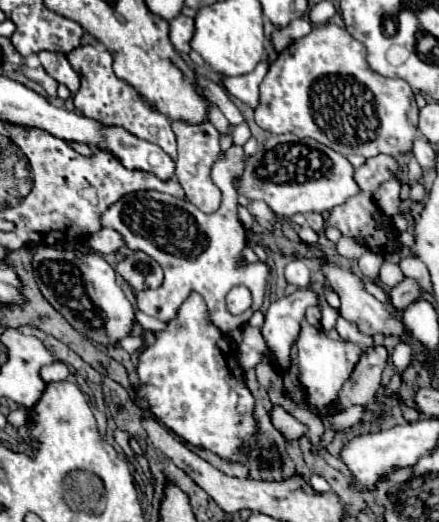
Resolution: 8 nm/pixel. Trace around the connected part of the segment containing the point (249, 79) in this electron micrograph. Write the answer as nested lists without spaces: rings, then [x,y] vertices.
[[[260,62],[250,74],[242,74],[238,78],[224,78],[224,84],[232,96],[242,100],[250,108],[256,108],[260,102],[258,86],[260,86],[262,78],[266,76],[266,72],[268,72],[268,64]]]

